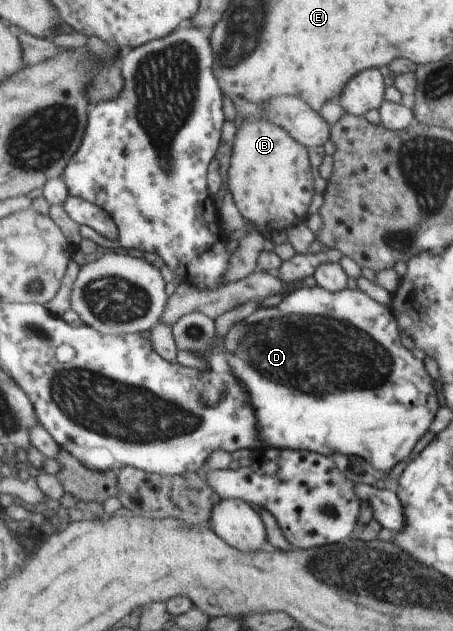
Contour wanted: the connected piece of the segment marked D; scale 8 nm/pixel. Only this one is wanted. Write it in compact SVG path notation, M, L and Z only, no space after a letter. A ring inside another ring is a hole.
M299 288L275 307L258 309L224 336L232 370L256 400L264 438L276 448L340 452L364 460L366 470L383 473L406 458L436 414L436 394L422 361L404 348L395 316L388 306L368 298L358 288L335 293L320 288ZM232 344L238 344L238 356Z

